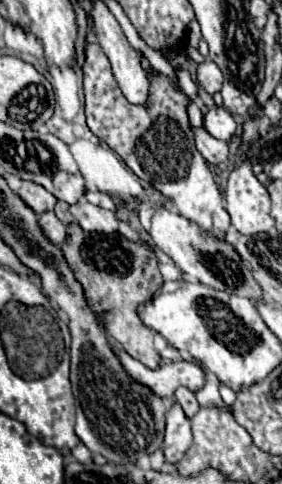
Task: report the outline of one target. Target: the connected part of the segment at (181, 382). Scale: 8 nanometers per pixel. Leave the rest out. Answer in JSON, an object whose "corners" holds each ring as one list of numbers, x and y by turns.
{"corners":[[112,344,112,350,120,358,126,374,150,388,160,398,172,398,178,386,188,386,192,392,204,384,204,370,192,362,168,362,158,370,148,370,142,362,134,360,128,352,124,352,118,344]]}

